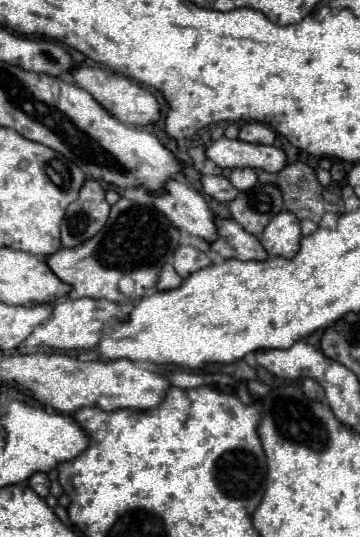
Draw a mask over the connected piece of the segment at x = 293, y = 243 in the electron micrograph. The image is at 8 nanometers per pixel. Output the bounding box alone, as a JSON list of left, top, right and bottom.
[260,210,300,258]

